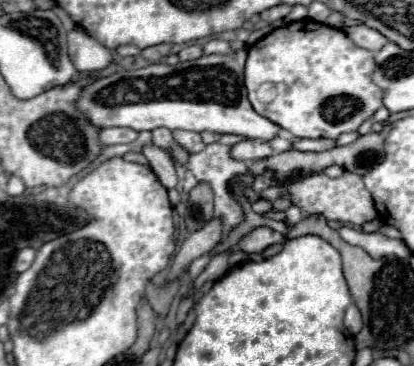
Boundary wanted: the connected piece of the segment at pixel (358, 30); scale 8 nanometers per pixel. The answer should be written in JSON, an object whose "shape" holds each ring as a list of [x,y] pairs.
{"shape":[[[364,23],[350,27],[346,33],[348,33],[348,37],[350,37],[358,47],[364,47],[364,49],[368,49],[368,51],[378,51],[378,49],[382,49],[382,47],[388,43],[388,39],[386,39],[380,31],[372,29],[372,27],[364,25]]]}

